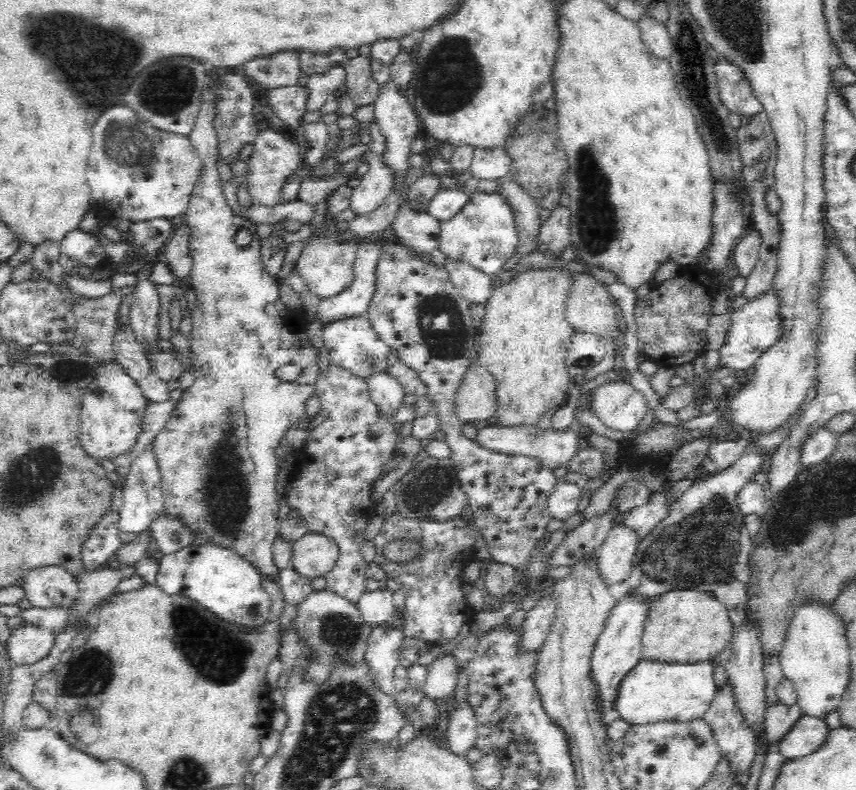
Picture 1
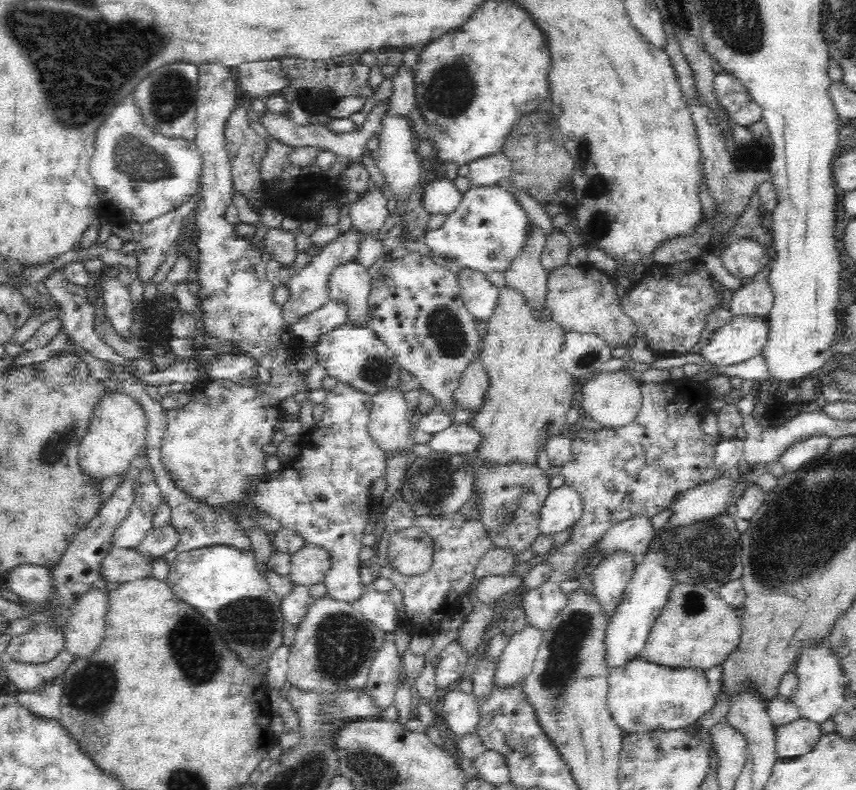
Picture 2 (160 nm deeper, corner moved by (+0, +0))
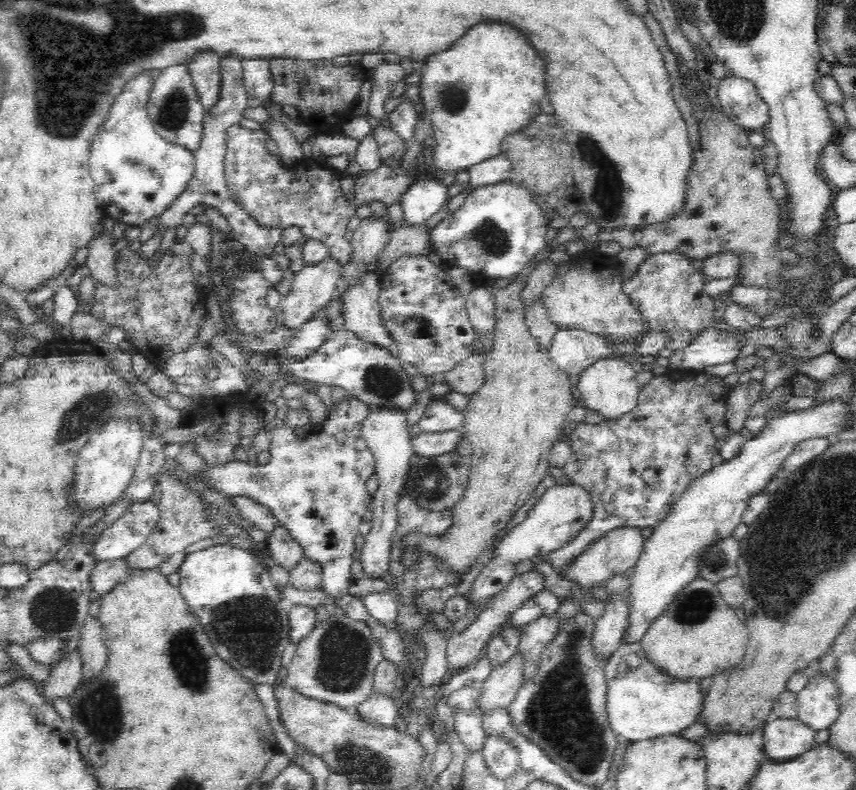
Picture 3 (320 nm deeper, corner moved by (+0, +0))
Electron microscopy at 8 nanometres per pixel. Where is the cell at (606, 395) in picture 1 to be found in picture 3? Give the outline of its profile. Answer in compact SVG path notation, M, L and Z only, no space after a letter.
M616 359L600 360L592 364L579 375L576 392L578 402L587 410L594 410L596 414L600 414L605 421L620 420L622 416L638 406L640 388L634 379L637 369L635 364Z

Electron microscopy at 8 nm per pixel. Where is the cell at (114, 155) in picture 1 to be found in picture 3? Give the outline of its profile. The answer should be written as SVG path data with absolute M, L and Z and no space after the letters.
M142 72L134 80L130 80L120 96L116 96L104 124L94 137L90 154L90 173L95 185L95 198L105 217L127 226L140 228L155 216L164 212L170 203L187 190L189 181L196 169L196 158L184 145L172 143L155 131L153 122L147 111L147 98L151 80L155 72Z

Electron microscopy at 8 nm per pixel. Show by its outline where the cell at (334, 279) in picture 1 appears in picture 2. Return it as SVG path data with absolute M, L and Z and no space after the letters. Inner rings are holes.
M356 260L336 265L327 278L328 297L349 305L349 320L362 327L368 326L368 294L371 278L368 269ZM358 318L367 318L361 322Z

